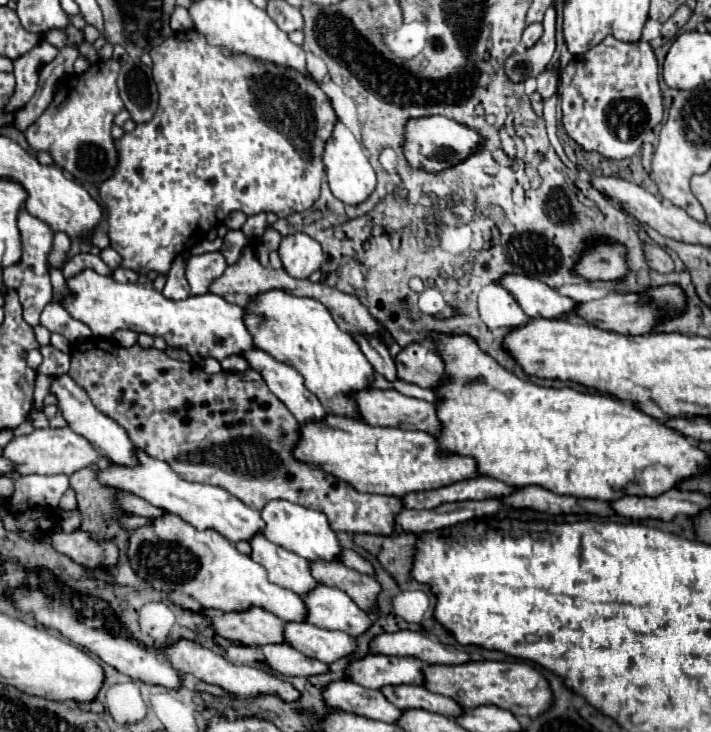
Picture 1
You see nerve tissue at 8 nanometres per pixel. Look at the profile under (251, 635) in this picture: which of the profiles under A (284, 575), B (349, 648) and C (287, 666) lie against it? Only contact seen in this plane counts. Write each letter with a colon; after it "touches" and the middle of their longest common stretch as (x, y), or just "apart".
A: apart
B: touches (283, 633)
C: touches (272, 643)

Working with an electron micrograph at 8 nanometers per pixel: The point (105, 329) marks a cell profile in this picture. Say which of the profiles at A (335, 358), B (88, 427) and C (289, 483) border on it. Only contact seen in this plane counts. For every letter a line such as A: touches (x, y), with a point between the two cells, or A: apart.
A: touches (248, 328)
B: apart
C: touches (102, 337)

